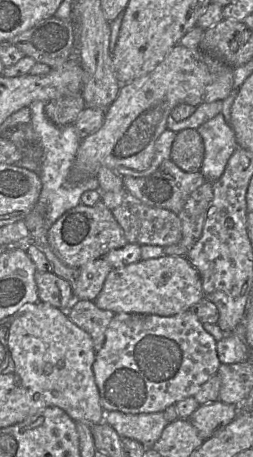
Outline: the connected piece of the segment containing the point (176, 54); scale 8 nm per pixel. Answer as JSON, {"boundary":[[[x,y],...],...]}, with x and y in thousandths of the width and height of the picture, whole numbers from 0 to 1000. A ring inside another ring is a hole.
{"boundary":[[[692,98],[652,127],[589,160],[474,188],[447,225],[419,239],[407,274],[395,282],[328,304],[304,328],[281,396],[308,398],[360,385],[383,385],[399,365],[458,370],[502,365],[542,374],[577,372],[613,339],[613,311],[660,282],[676,243],[708,228],[751,228],[771,234],[889,217],[921,195],[921,151],[874,131],[783,105],[739,105]]]}

